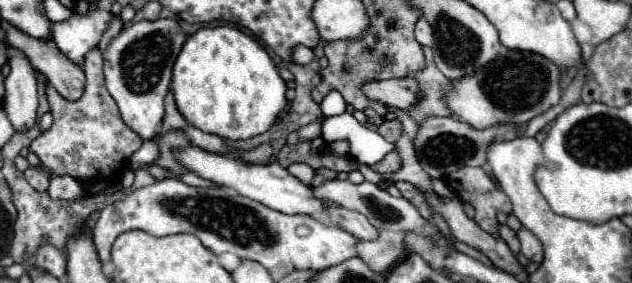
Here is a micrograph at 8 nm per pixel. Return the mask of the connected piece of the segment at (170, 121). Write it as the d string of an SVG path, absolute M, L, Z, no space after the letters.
M168 91L168 95L164 97L164 107L166 107L166 115L164 115L164 121L162 121L162 135L170 133L170 131L180 131L180 129L186 129L188 121L180 115L180 111L176 109L174 105L174 95Z

